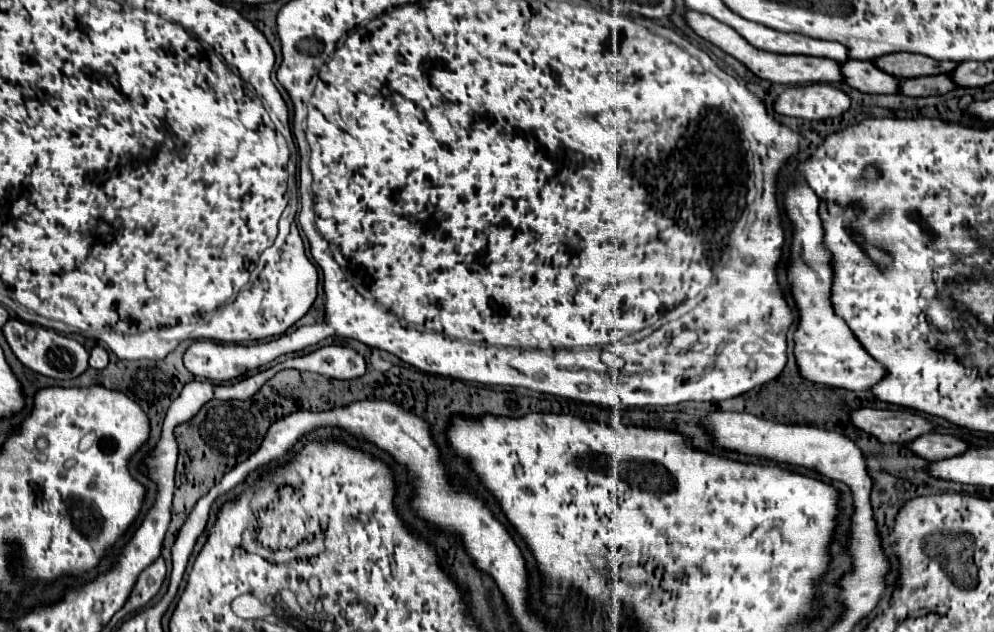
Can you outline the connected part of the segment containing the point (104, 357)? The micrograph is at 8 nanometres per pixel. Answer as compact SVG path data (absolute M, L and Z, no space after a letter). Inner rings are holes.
M94 346L90 352L90 366L102 370L106 368L106 364L108 364L108 352L102 346Z

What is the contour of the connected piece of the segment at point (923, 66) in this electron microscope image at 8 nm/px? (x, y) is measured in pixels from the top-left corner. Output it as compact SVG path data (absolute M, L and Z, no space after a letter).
M886 54L874 60L874 64L898 78L916 78L924 74L916 72L932 72L932 74L950 74L956 70L956 62L934 62L932 58L924 58L922 54Z

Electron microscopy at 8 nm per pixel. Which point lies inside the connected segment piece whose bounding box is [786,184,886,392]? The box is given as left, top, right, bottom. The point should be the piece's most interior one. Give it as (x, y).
(827, 352)

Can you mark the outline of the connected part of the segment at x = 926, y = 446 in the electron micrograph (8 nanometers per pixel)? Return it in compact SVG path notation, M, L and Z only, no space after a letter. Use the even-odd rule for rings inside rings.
M928 432L920 438L916 438L914 442L910 442L908 448L918 456L936 462L936 460L952 458L954 454L964 454L964 448L970 448L970 444L958 436L952 436L952 434Z

